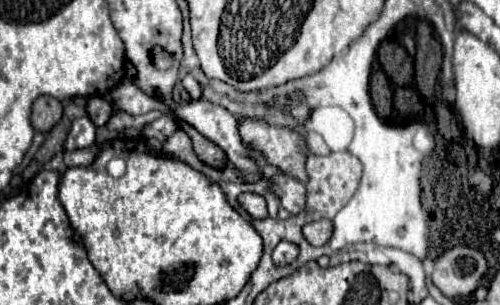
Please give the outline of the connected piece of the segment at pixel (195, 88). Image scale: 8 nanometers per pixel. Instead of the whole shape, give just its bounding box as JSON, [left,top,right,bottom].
[183,75,201,100]

